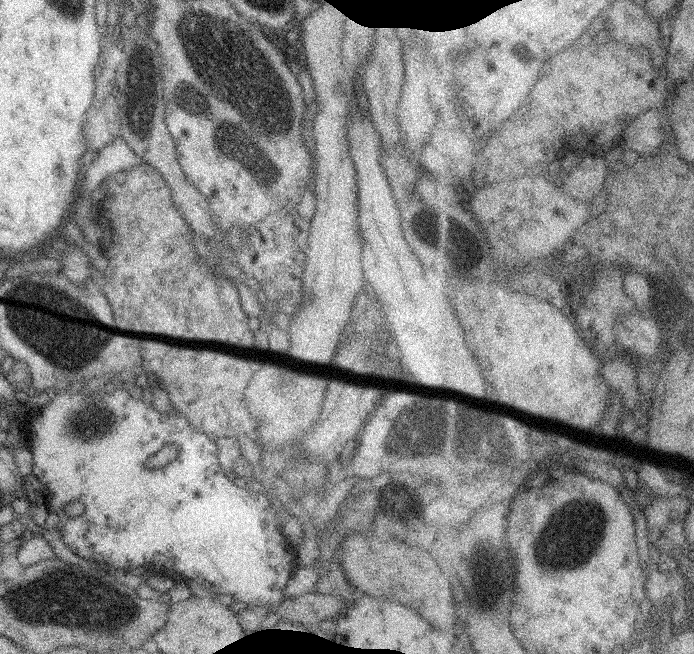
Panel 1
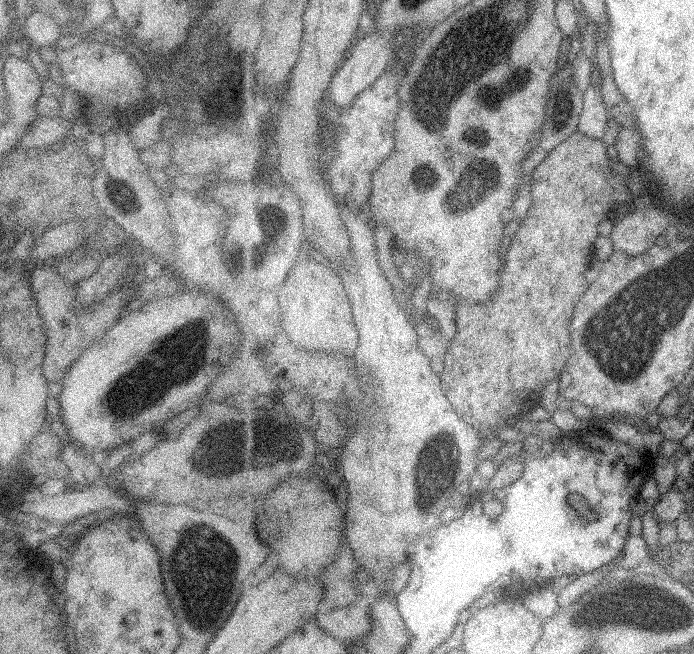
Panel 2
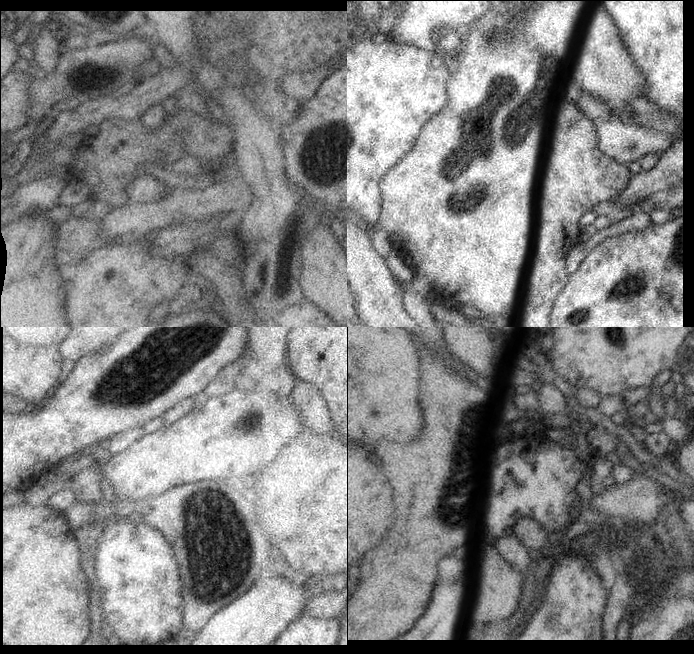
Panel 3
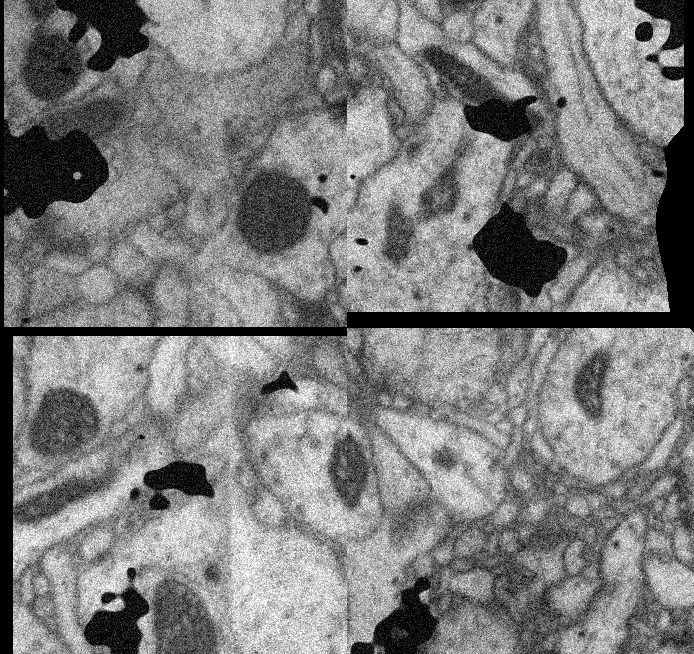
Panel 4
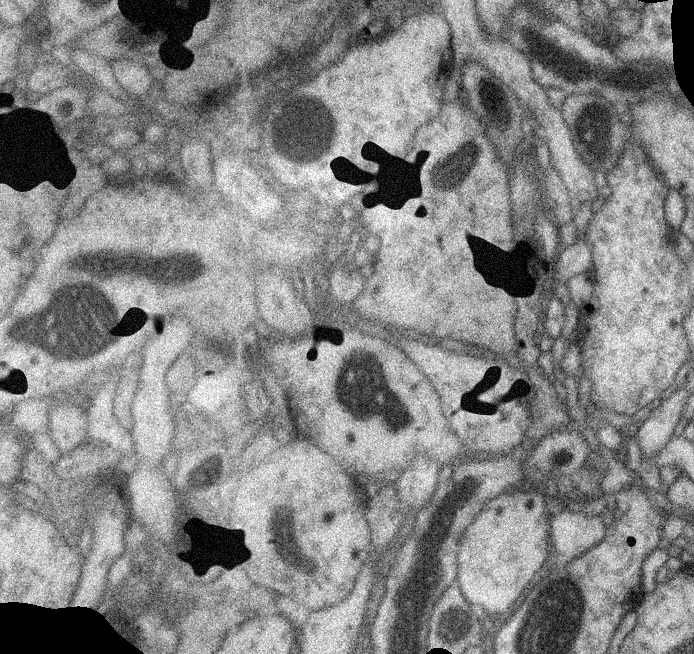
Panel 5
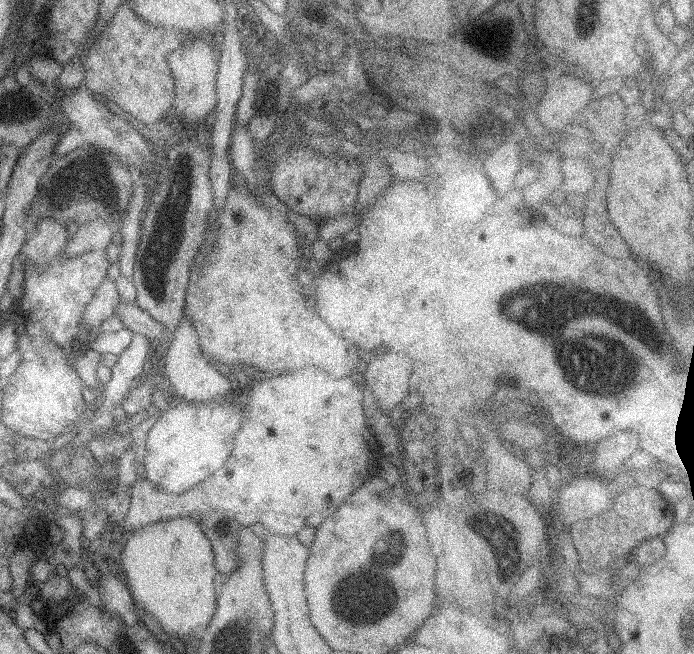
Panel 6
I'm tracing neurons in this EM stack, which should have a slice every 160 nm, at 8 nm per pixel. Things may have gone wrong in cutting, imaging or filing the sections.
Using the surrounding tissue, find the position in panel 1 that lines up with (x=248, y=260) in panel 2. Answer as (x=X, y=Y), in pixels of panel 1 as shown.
(x=441, y=273)

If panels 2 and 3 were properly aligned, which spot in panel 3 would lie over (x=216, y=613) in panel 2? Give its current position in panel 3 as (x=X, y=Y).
(x=231, y=585)

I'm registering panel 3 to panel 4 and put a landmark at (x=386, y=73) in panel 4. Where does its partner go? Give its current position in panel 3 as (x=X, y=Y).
(x=460, y=28)

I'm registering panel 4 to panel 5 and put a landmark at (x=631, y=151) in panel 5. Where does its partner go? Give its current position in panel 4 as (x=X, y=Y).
(x=591, y=209)

